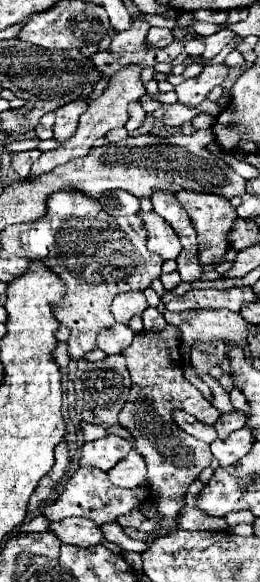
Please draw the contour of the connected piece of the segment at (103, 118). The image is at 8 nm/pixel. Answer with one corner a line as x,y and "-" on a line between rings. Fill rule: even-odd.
127,66
127,68
123,68
121,72
117,72
115,76
111,76
111,84
109,84
109,88
103,92
103,96
99,96
97,100
89,102
89,108
87,108
85,116
79,118
79,126
77,126
75,136
69,138
69,140
65,140
65,144
57,146
55,150
43,152
41,158
33,164
29,178
41,176
41,174
53,170
55,166
65,164
65,162
69,162
69,160
73,160
73,158
87,156
87,152
93,148
93,142
95,142
97,138
103,138
109,130
115,130
115,128
125,126
125,122
127,122
127,118
129,118
129,114
127,114
129,102
139,100
143,94
145,94
145,88
143,88
143,82
141,82
141,68
137,68
137,66

